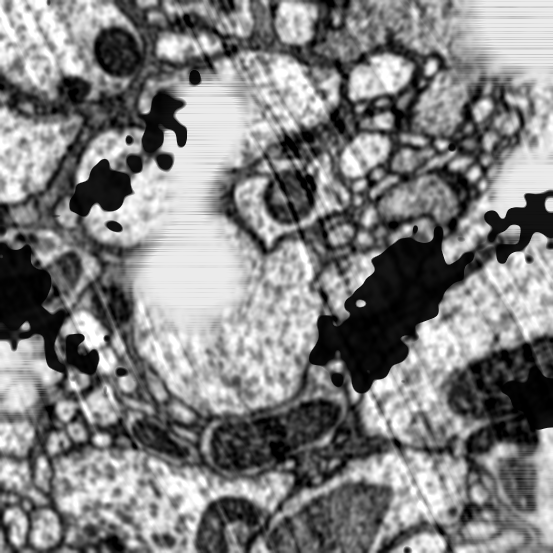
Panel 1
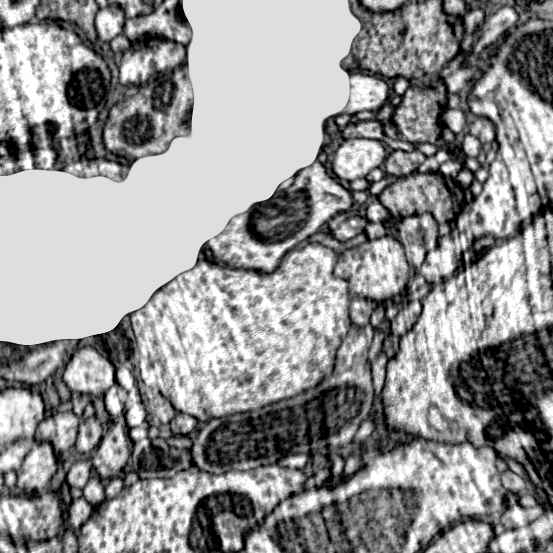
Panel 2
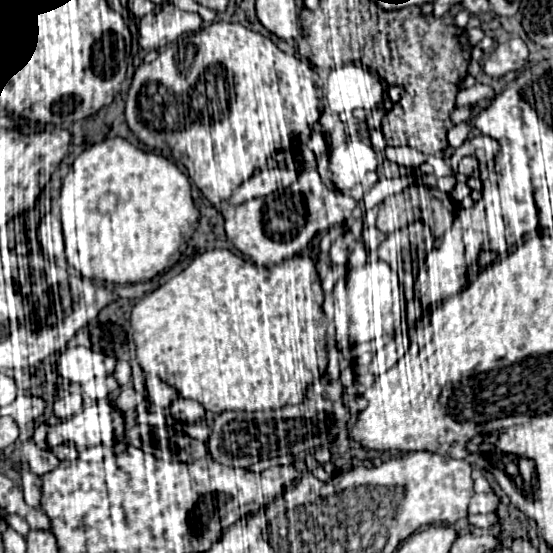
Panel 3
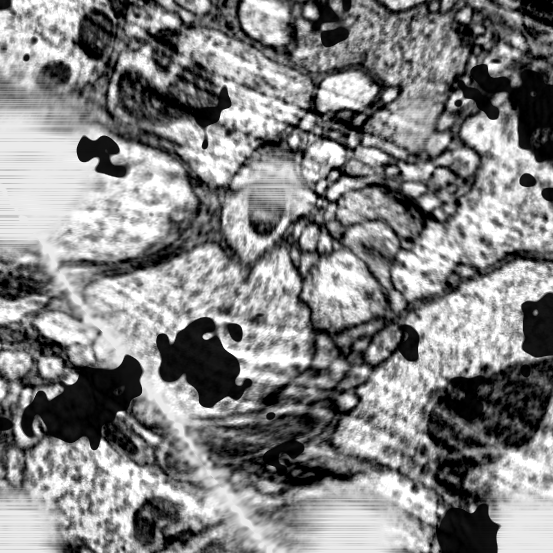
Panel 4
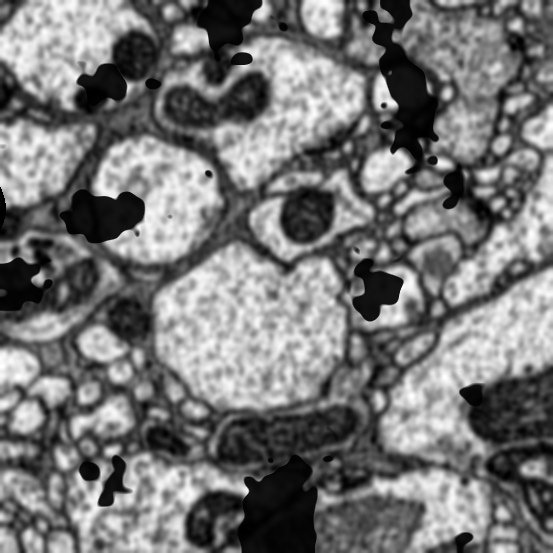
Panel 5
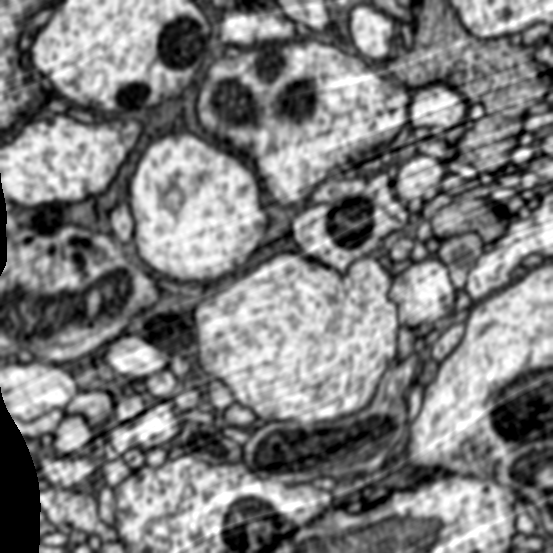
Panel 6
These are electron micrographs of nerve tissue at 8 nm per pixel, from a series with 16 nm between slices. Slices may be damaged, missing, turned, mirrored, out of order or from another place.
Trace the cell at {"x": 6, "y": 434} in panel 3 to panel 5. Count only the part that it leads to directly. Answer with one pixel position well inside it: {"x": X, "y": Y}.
{"x": 30, "y": 416}

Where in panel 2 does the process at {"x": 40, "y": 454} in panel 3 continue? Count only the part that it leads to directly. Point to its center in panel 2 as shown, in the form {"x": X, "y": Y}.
{"x": 79, "y": 511}

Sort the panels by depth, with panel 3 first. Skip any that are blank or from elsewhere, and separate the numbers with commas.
3, 4, 5, 6, 1, 2

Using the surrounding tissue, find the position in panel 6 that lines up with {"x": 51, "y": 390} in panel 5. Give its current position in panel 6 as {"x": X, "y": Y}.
{"x": 90, "y": 408}

